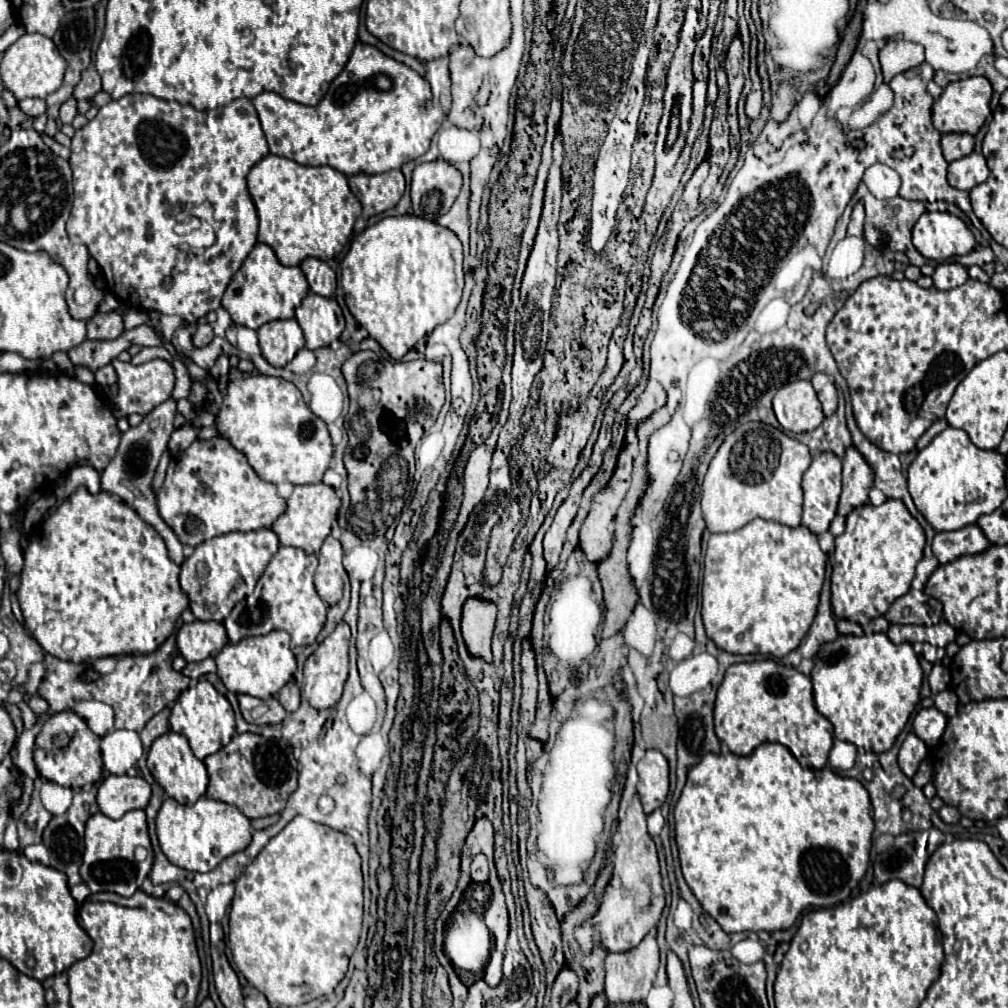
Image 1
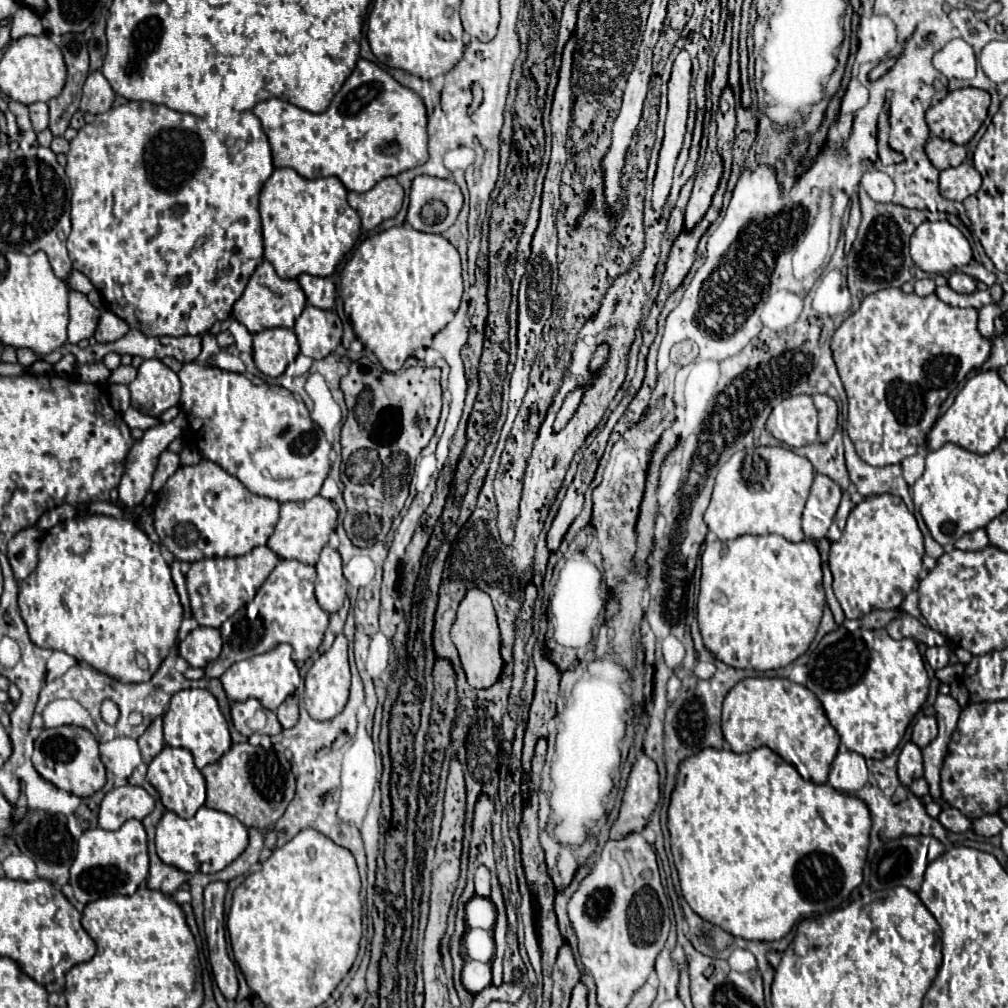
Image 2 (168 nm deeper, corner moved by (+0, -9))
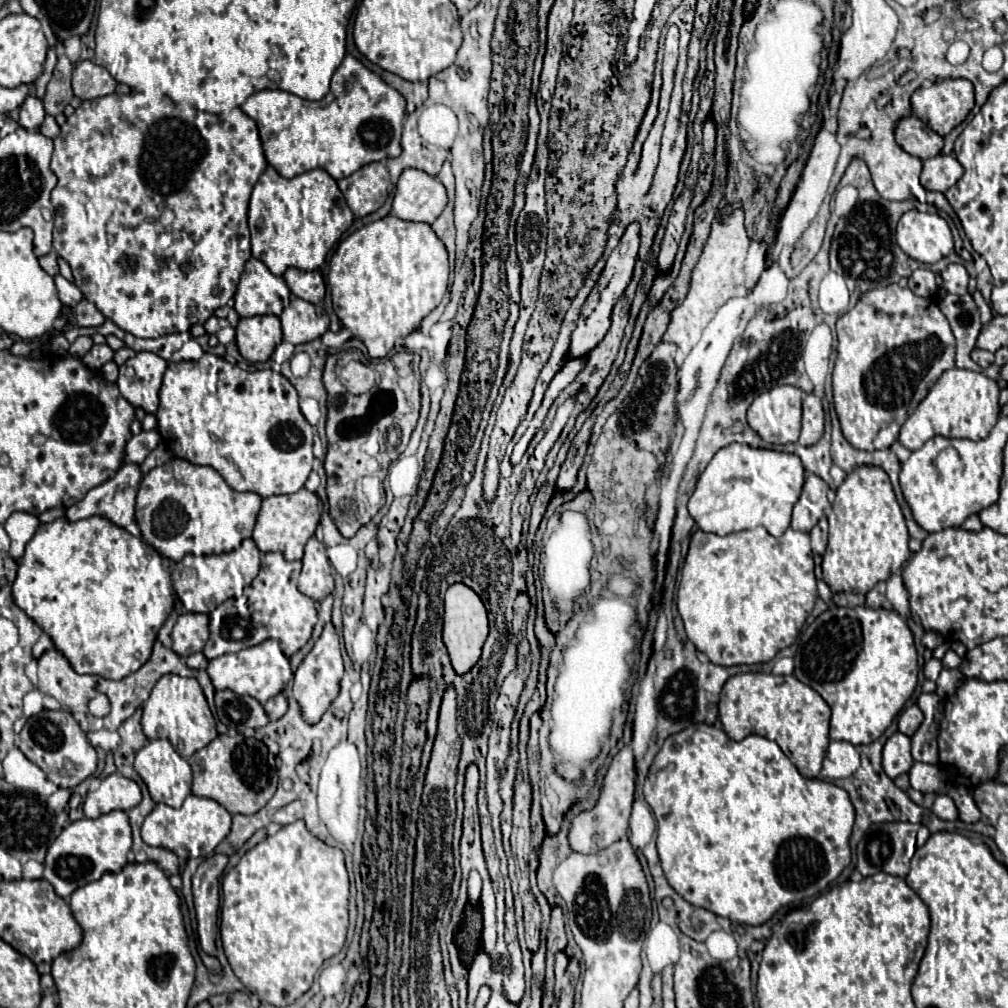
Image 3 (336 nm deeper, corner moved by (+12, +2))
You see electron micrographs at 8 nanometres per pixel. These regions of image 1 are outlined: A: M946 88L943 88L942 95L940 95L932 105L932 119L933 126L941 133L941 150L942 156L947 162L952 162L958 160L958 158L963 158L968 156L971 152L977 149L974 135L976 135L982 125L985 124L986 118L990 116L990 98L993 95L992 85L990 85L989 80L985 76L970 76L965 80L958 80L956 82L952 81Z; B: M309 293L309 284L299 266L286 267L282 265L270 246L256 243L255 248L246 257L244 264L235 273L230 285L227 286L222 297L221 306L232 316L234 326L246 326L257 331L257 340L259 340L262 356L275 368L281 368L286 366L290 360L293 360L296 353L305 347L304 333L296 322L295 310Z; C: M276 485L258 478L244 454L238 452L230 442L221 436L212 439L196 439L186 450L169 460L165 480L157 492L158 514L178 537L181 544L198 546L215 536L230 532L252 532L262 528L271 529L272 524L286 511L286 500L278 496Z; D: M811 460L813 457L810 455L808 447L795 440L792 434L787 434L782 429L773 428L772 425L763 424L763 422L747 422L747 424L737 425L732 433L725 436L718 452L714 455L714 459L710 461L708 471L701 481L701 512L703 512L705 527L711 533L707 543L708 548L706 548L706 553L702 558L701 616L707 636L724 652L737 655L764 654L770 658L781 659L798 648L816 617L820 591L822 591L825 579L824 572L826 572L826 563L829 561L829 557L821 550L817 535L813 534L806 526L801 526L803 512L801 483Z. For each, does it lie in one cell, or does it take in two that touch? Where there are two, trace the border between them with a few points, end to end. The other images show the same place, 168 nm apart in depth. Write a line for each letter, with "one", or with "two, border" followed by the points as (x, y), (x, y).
A: two, border (941, 134), (947, 132), (966, 132), (973, 135)
B: two, border (294, 319), (268, 321), (257, 331)
C: one
D: two, border (800, 526), (791, 527), (777, 521), (755, 517), (734, 531), (711, 533)

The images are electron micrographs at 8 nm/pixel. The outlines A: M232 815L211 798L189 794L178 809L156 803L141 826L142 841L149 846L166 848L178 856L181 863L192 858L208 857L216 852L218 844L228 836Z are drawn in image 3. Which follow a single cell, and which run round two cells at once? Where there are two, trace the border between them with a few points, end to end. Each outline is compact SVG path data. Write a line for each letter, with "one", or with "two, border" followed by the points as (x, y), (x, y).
A: one

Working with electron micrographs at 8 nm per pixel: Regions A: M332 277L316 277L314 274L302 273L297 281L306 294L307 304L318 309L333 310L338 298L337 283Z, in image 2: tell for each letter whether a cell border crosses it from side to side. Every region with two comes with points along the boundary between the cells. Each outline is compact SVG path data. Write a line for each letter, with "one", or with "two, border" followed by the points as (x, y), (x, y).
A: one

